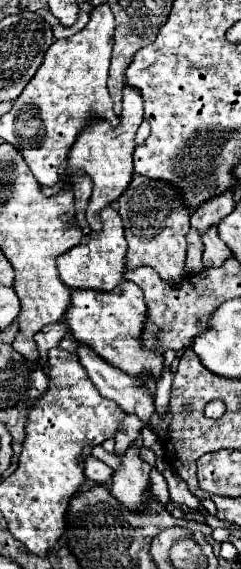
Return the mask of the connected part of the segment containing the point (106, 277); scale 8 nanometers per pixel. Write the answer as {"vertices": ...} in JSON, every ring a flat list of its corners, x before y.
{"vertices":[[105,207,101,211,101,221,103,221,101,233,91,233,91,237,85,245,77,245,57,259,59,279,63,281,63,285,67,285,71,289,113,291,123,281,125,253,127,253,127,241,123,235,125,233,123,221,121,221,117,209,113,209,113,207]]}

